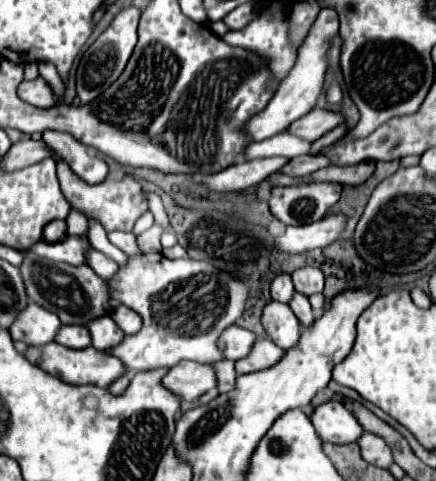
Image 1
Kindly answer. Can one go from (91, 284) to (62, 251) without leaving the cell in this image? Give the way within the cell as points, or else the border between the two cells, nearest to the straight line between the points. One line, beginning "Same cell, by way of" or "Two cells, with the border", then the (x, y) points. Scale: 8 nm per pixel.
Two cells, with the border (29, 251), (29, 253), (34, 253), (37, 257), (41, 257), (43, 259), (58, 262), (67, 262), (74, 266), (85, 265)

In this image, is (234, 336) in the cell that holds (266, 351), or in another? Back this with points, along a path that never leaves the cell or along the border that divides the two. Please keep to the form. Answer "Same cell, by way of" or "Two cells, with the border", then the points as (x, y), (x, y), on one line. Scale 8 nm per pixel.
Two cells, with the border (235, 361), (241, 360), (242, 358), (246, 358), (246, 356), (250, 353), (250, 350), (253, 349), (254, 342), (256, 342), (257, 339)

